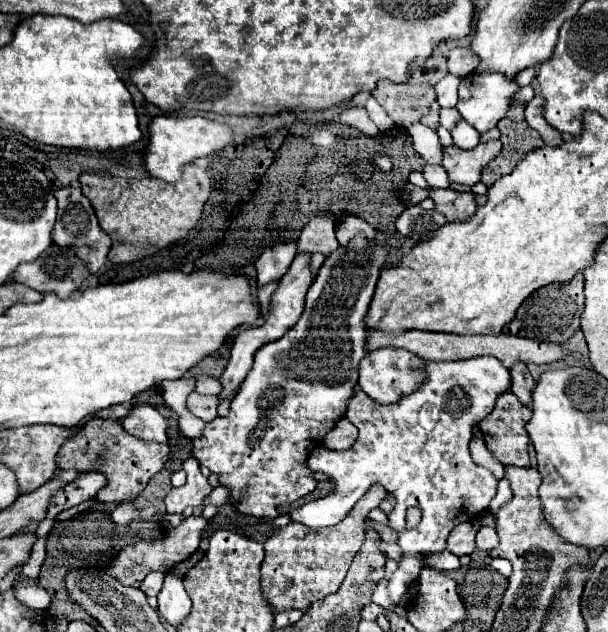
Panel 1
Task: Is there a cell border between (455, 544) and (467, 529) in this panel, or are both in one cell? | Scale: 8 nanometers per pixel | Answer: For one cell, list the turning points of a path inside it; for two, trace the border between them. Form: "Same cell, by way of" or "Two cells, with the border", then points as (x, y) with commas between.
Same cell, by way of (459, 535)

